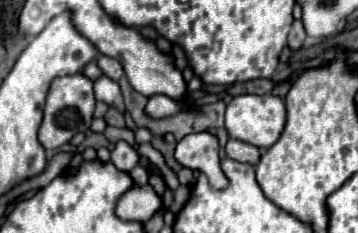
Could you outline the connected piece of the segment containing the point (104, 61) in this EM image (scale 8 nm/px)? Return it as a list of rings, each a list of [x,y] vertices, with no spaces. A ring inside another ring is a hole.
[[[100,55],[100,57],[98,57],[98,65],[100,65],[100,69],[104,71],[104,75],[110,77],[110,79],[114,79],[114,81],[118,81],[118,79],[124,75],[122,63],[116,61],[116,59],[112,59],[112,57],[108,57],[108,55]]]

